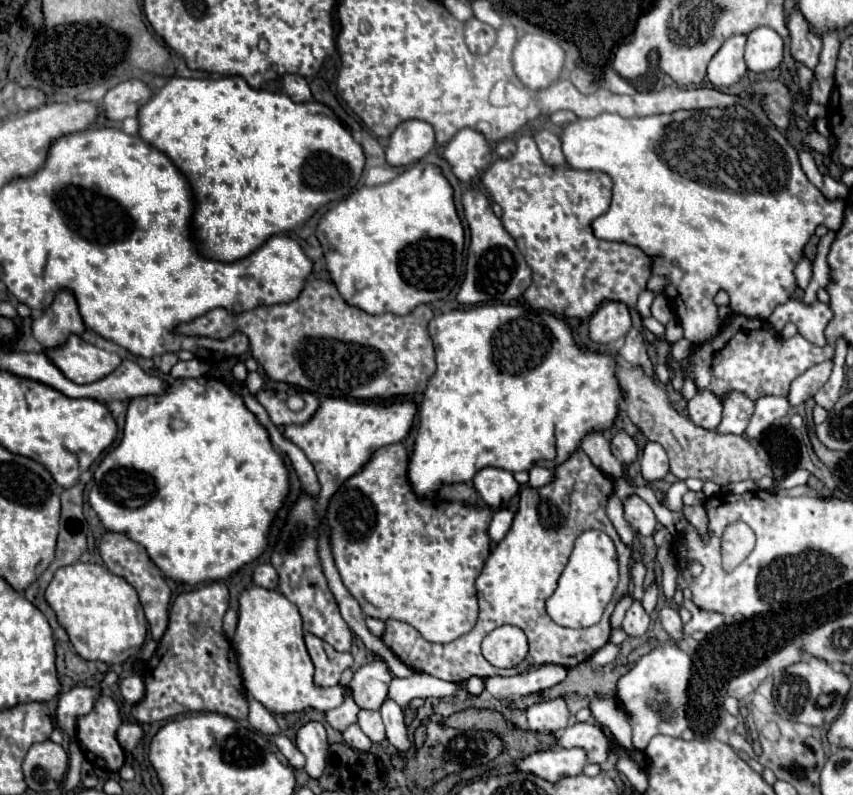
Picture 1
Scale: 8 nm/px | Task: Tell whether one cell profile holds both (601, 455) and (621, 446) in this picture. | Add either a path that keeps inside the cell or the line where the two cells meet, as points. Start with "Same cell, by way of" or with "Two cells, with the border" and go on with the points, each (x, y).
Two cells, with the border (611, 442), (611, 450), (614, 454), (614, 457), (616, 457), (616, 459), (618, 459), (618, 461), (620, 461), (620, 463), (623, 465)

